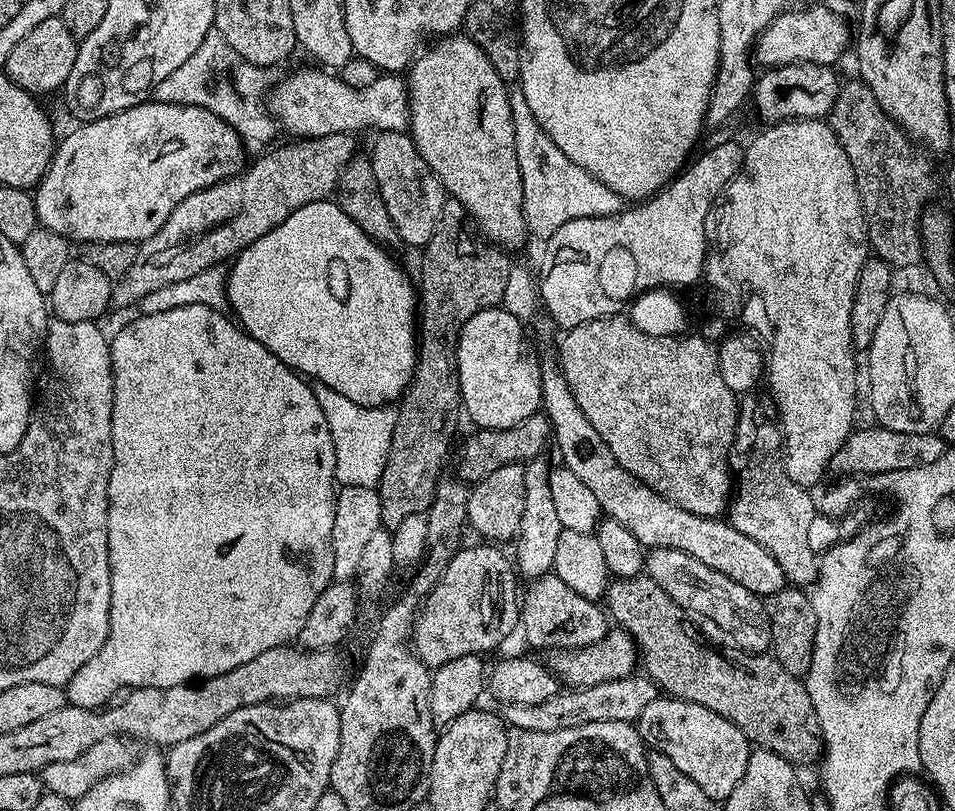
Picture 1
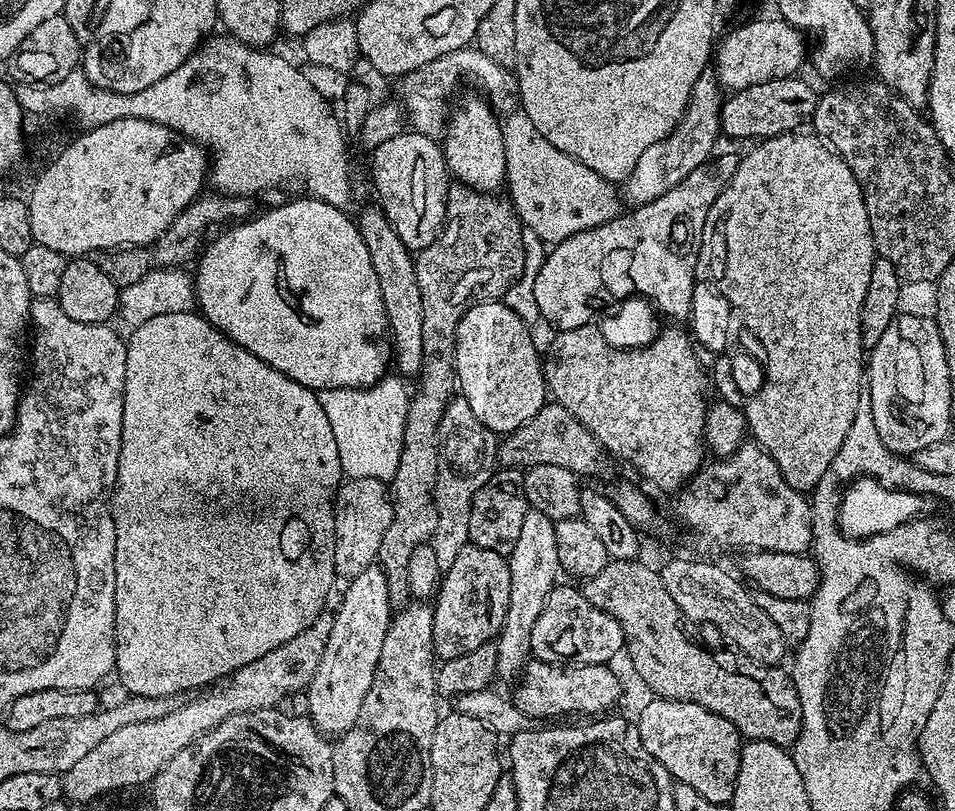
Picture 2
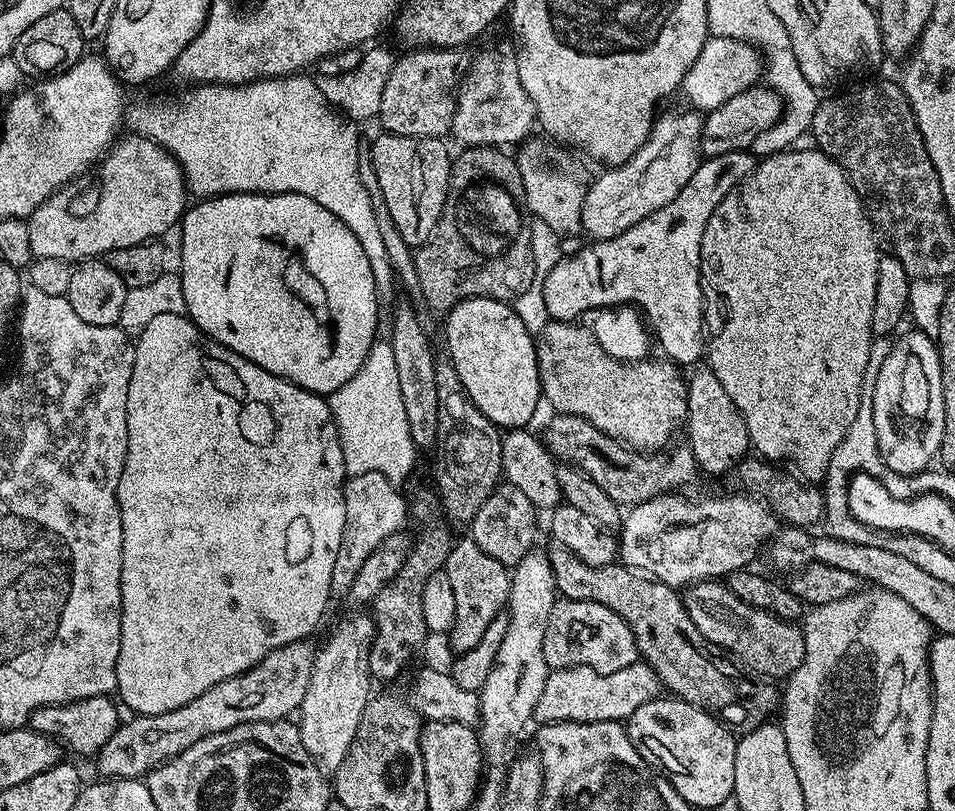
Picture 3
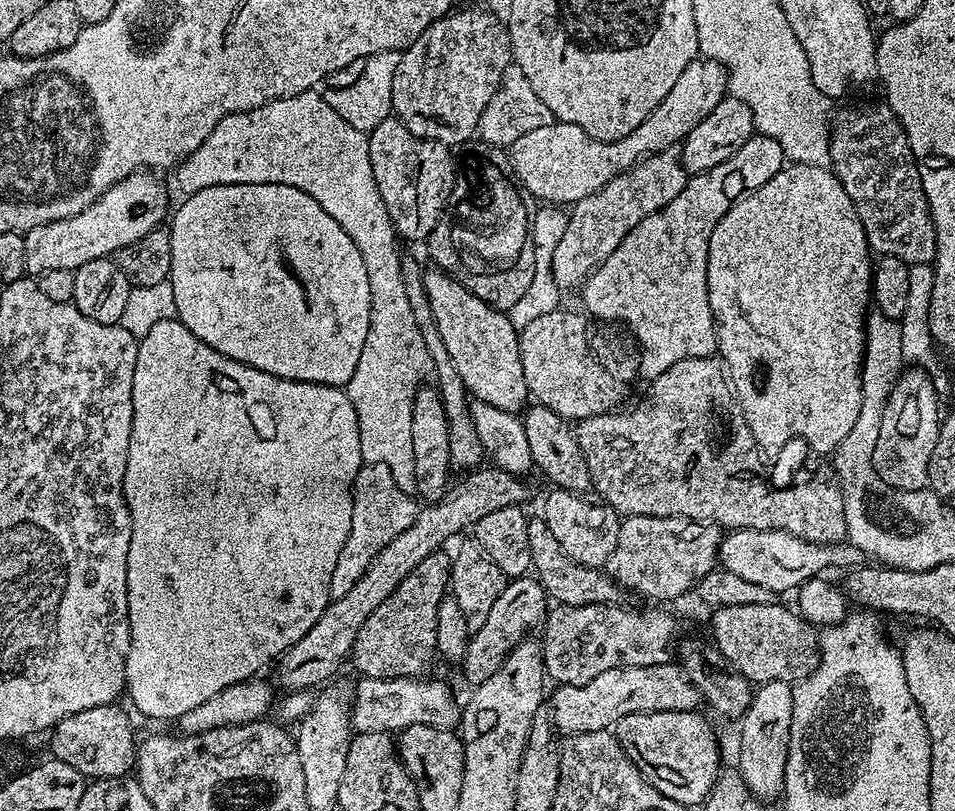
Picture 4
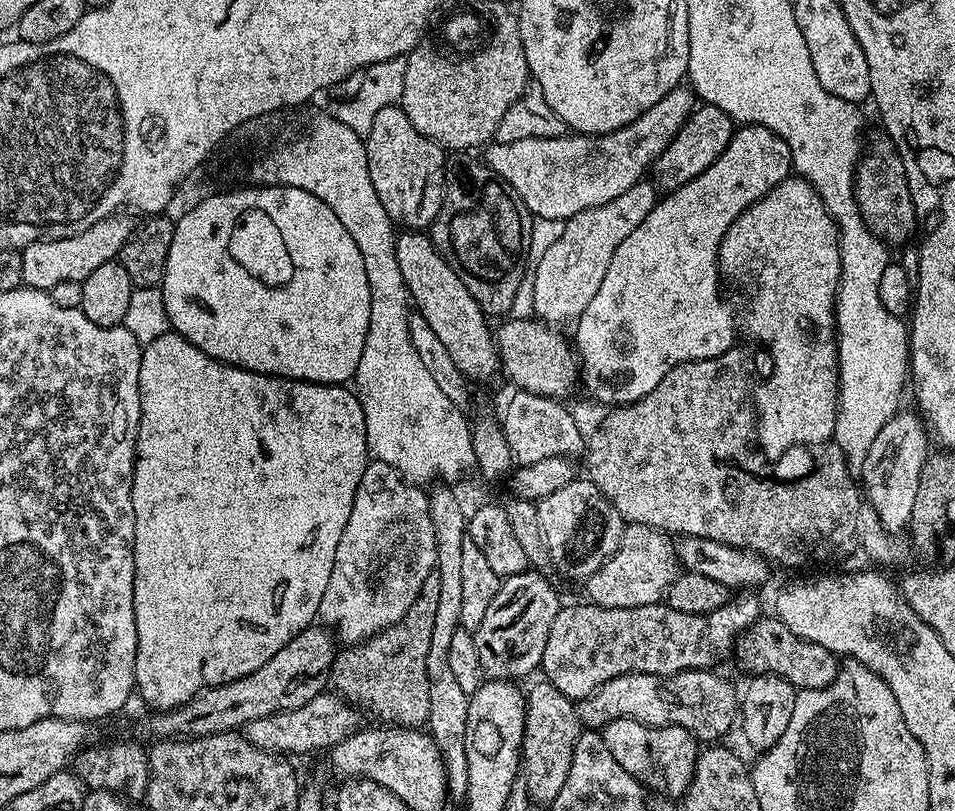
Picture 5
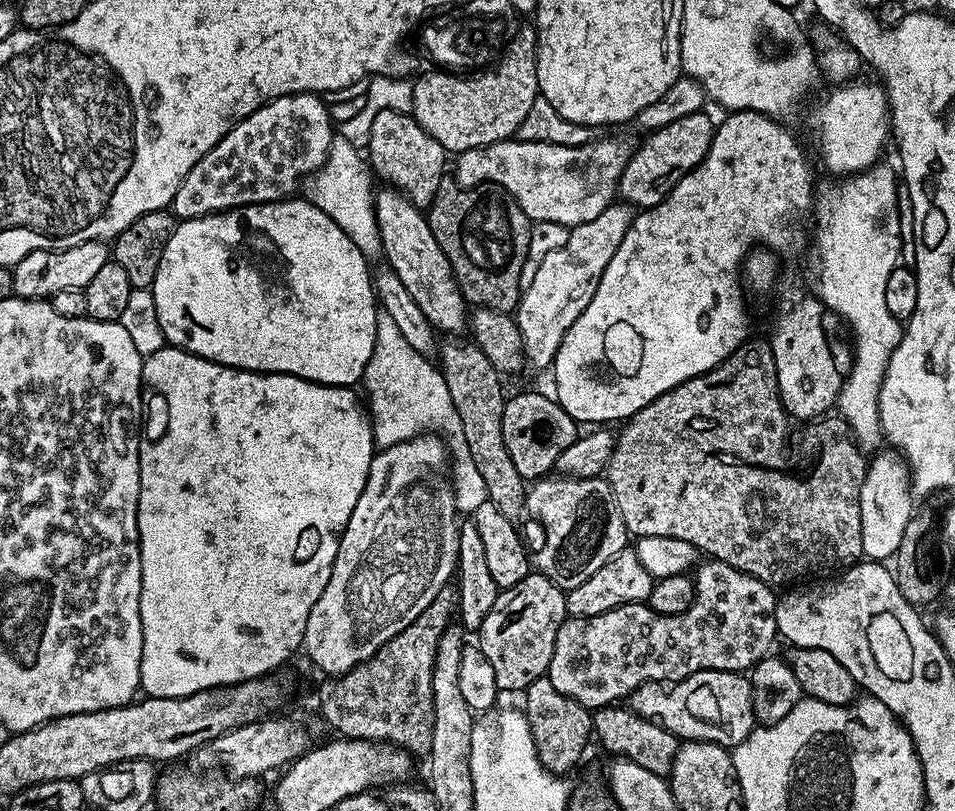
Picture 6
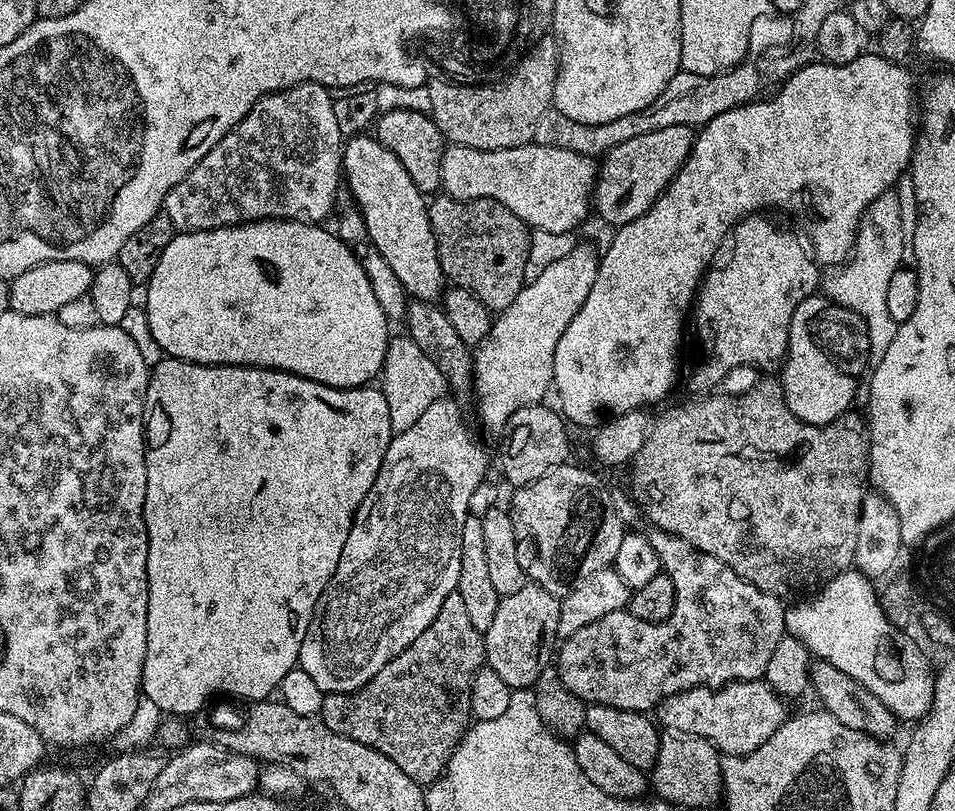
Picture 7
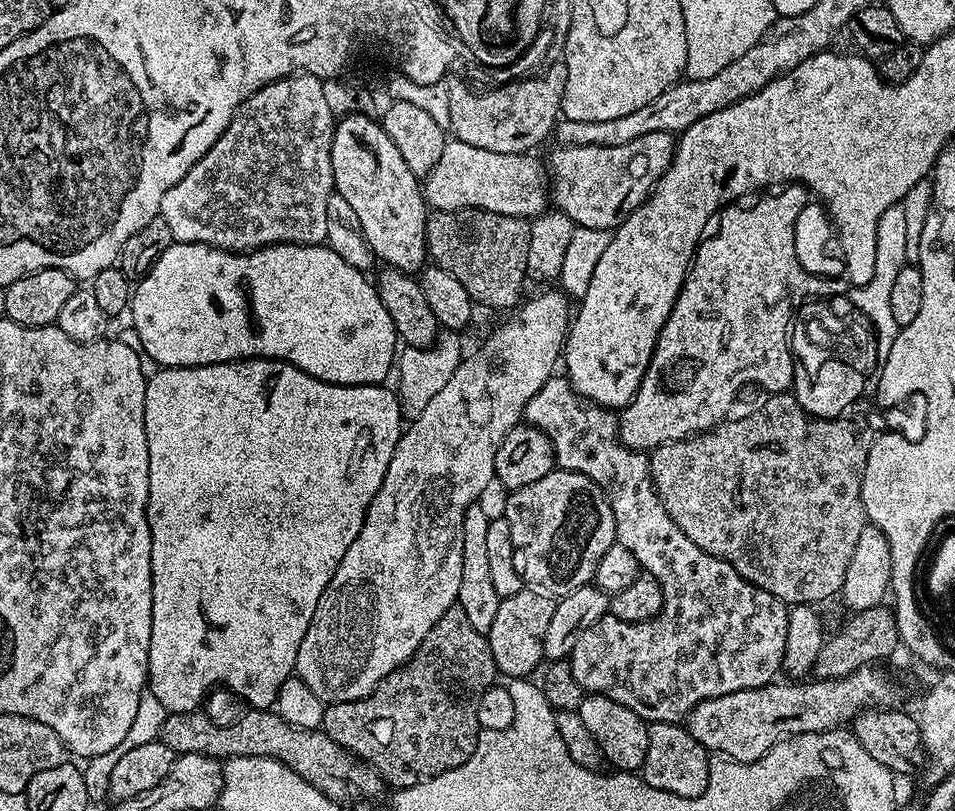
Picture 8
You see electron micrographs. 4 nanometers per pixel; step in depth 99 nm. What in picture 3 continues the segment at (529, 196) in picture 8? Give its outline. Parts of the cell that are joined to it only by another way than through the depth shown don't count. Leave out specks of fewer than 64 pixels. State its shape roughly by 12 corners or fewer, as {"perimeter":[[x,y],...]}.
{"perimeter":[[709,35],[682,93],[707,114],[753,87],[762,53]]}

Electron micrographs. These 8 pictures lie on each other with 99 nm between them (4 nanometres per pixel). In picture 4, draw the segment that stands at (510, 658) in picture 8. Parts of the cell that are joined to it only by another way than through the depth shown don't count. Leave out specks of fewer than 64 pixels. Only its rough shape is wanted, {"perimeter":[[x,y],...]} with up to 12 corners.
{"perimeter":[[531,575],[509,579],[462,667],[486,682],[541,627],[550,601]]}

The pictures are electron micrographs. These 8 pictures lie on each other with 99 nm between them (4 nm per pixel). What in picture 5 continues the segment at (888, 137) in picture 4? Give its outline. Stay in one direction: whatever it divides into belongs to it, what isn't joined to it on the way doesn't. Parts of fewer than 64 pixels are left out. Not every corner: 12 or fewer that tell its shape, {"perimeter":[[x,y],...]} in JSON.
{"perimeter":[[891,147],[856,166],[856,201],[889,246],[918,232],[902,158]]}

